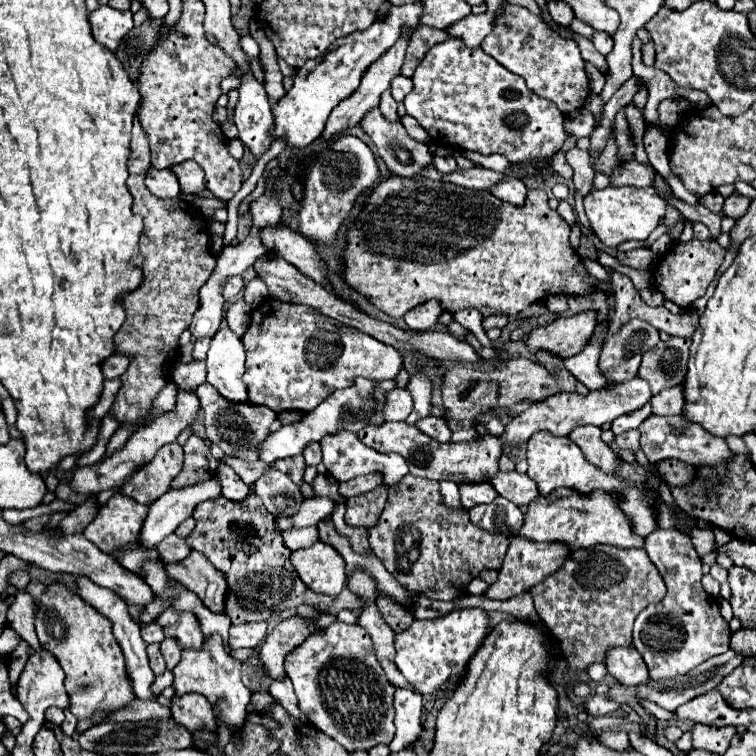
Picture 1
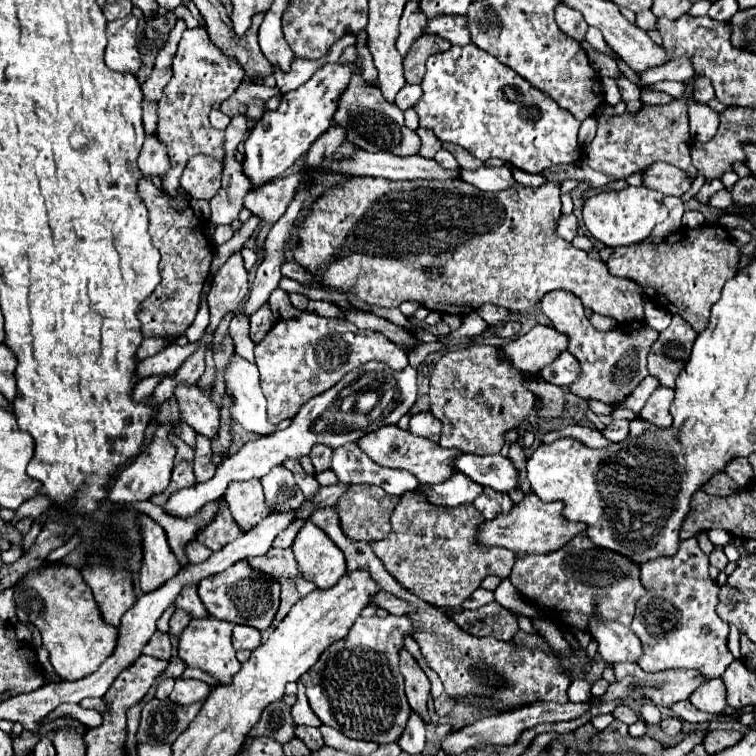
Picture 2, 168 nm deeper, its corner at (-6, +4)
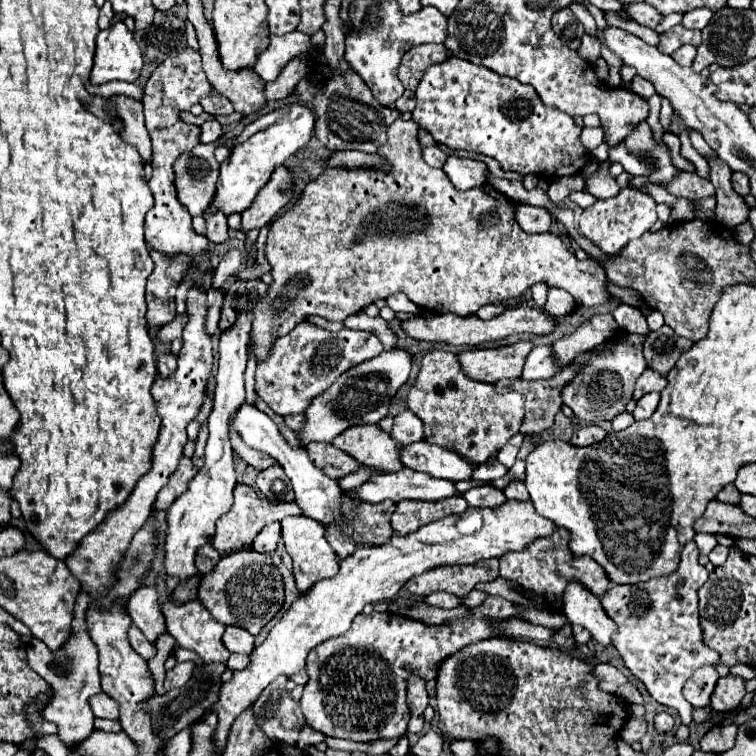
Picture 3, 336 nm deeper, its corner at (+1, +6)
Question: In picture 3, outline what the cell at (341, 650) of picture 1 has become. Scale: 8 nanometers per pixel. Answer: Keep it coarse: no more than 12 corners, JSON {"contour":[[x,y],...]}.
{"contour":[[488,596],[424,624],[358,614],[308,654],[308,726],[354,742],[404,736],[408,676],[502,636],[522,608]]}

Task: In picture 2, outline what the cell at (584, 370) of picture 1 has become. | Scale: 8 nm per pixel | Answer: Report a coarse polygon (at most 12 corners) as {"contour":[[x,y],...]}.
{"contour":[[563,352],[541,372],[551,384],[571,386],[581,376],[579,360]]}

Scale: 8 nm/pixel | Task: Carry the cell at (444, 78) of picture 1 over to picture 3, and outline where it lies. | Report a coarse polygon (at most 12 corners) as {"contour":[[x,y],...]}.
{"contour":[[460,58],[430,66],[412,112],[438,144],[502,170],[580,174],[574,118]]}

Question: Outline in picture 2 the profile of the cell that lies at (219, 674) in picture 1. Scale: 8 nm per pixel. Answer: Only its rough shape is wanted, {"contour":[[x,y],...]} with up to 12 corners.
{"contour":[[193,618],[179,658],[229,684],[241,670],[231,622]]}

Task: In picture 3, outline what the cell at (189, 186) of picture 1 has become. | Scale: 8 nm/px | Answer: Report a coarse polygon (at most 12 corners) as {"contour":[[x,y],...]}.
{"contour":[[218,144],[174,162],[178,200],[204,214],[216,192]]}

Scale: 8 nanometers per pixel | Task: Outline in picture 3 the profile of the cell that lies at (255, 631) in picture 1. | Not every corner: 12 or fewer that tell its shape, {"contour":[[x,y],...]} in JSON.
{"contour":[[226,626],[222,642],[230,652],[250,654],[254,636],[240,626]]}

